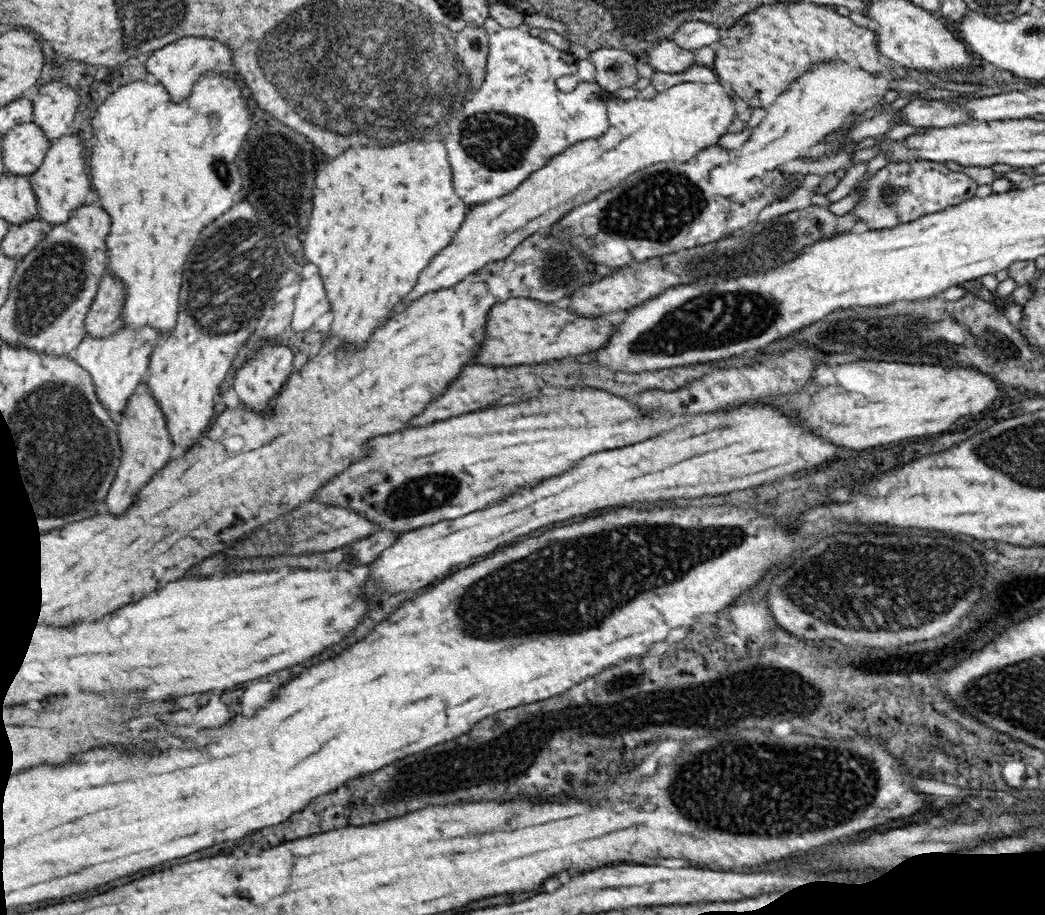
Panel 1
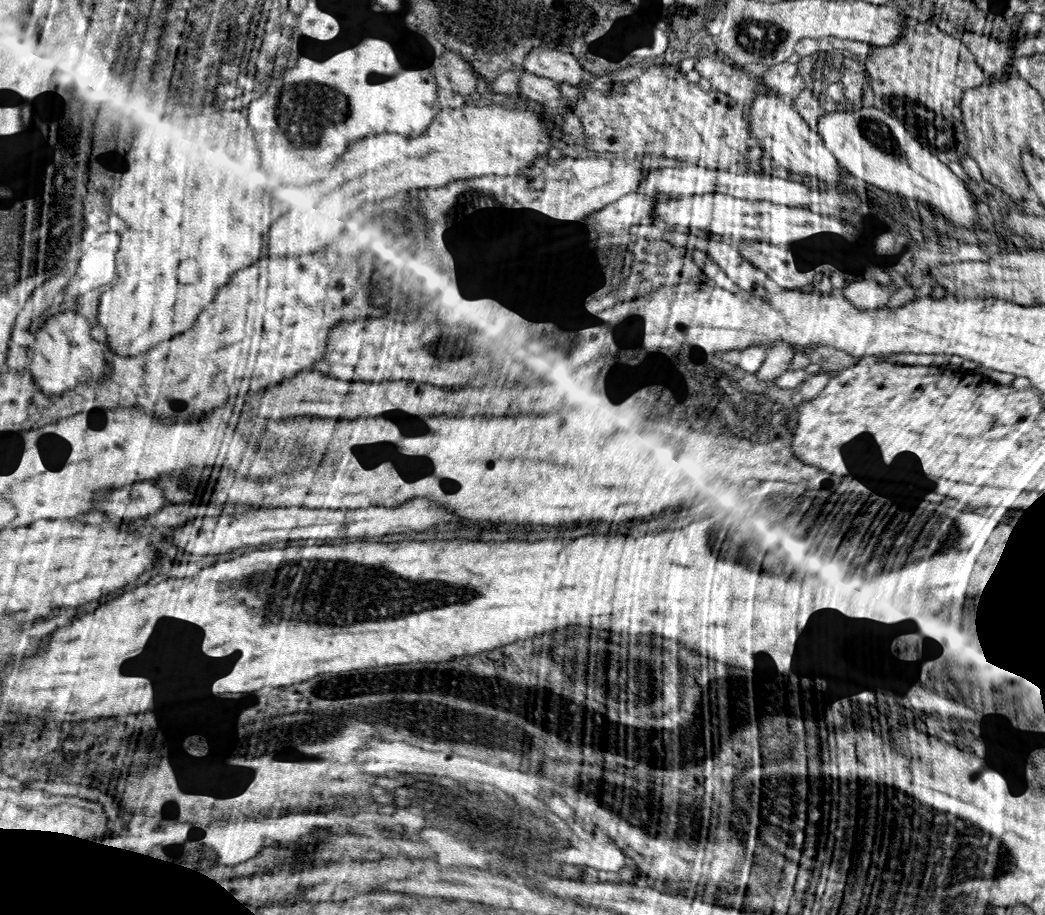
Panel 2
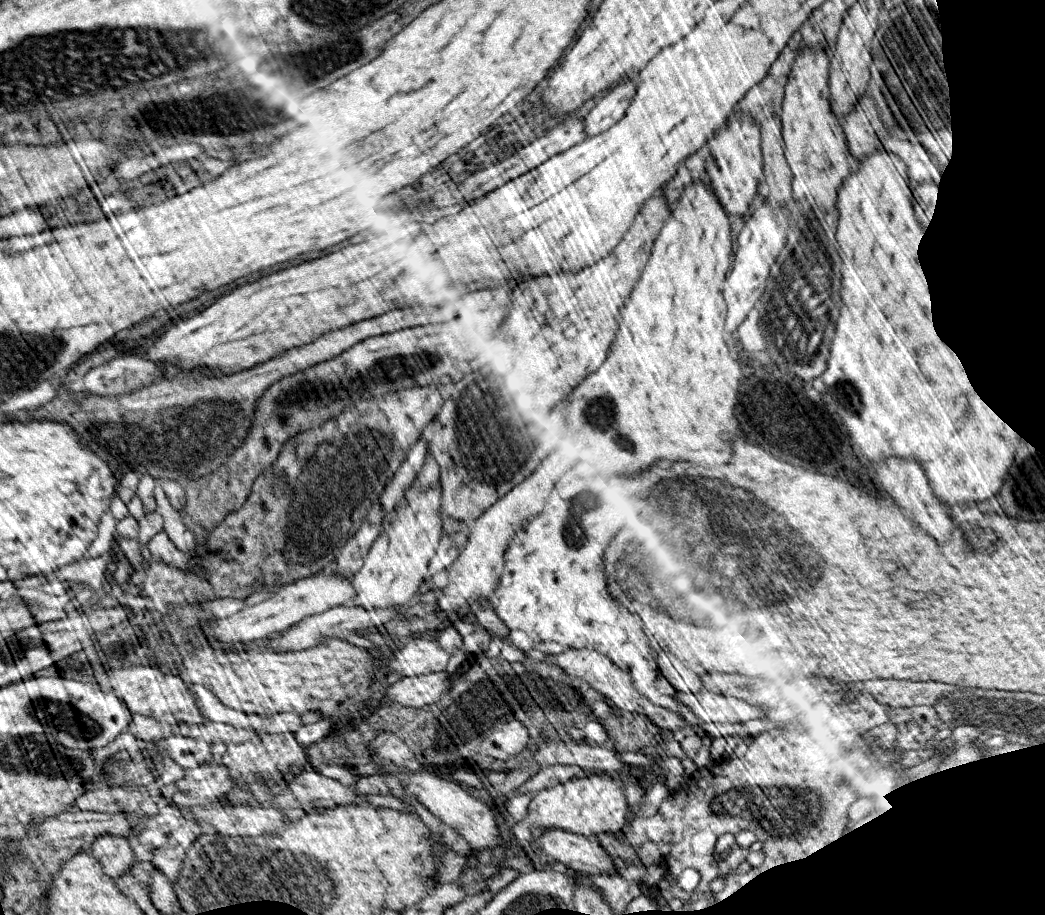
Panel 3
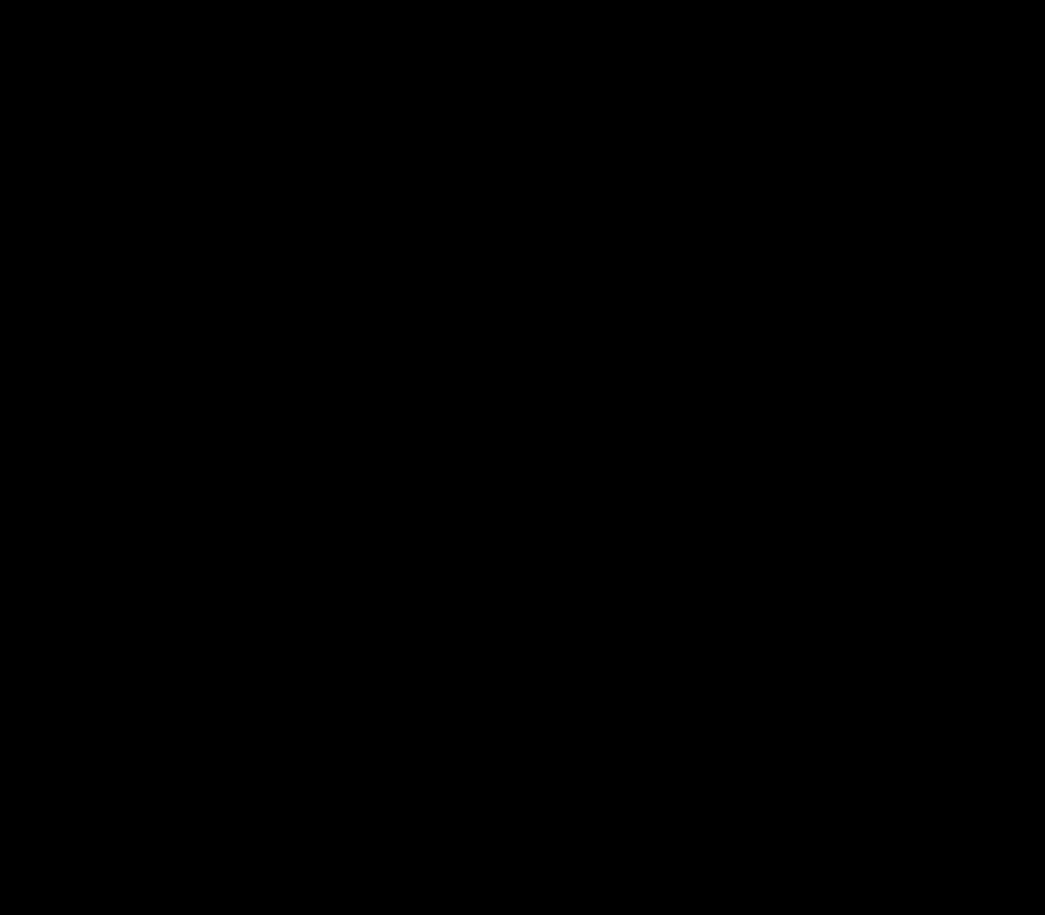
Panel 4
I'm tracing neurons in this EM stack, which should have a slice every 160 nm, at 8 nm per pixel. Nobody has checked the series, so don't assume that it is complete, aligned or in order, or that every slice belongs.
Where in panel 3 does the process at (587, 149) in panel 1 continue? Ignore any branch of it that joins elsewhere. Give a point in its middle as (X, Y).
(475, 575)

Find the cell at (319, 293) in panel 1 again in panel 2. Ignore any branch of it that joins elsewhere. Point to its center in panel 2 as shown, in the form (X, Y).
(98, 267)

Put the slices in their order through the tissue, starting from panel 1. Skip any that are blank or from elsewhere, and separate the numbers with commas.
1, 2, 3

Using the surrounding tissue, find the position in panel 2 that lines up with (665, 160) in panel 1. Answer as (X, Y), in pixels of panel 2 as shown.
(487, 170)

